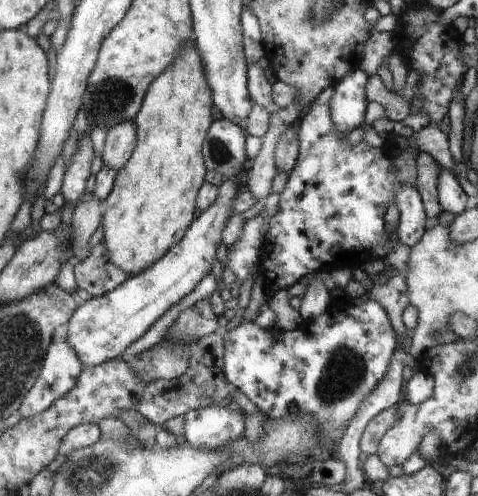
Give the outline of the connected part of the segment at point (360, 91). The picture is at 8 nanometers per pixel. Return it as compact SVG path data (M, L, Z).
M354 70L353 73L347 74L338 86L329 90L333 94L330 101L331 118L340 137L346 138L349 132L358 128L364 120L364 86L368 77L363 70Z

